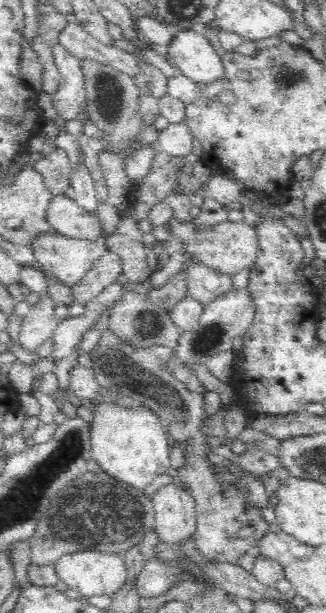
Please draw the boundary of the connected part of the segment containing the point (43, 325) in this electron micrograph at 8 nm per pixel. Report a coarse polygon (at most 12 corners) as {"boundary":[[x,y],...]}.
{"boundary":[[39,296],[20,325],[18,343],[37,350],[58,326],[55,300]]}

